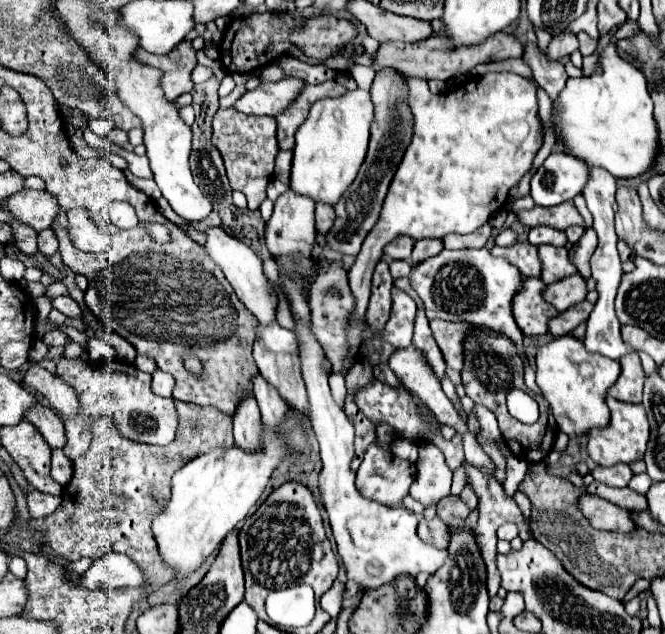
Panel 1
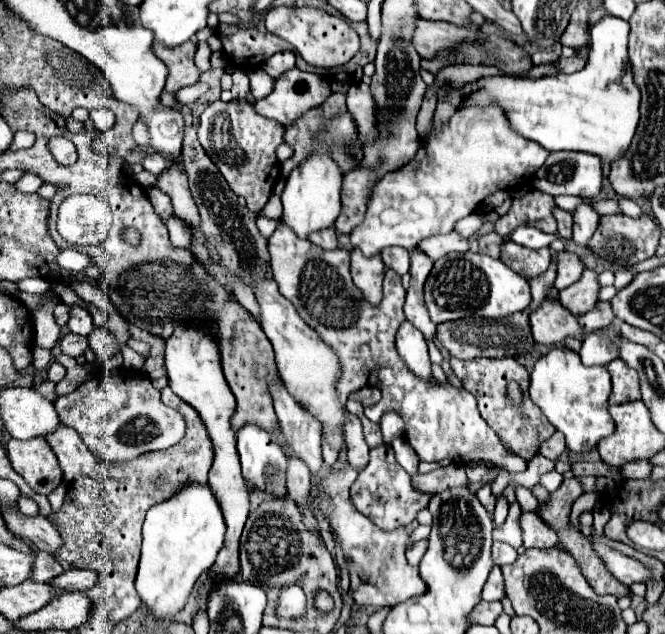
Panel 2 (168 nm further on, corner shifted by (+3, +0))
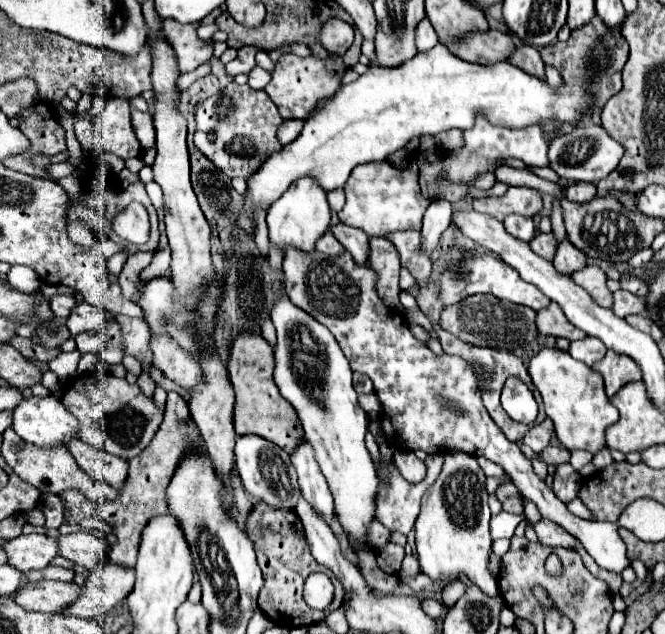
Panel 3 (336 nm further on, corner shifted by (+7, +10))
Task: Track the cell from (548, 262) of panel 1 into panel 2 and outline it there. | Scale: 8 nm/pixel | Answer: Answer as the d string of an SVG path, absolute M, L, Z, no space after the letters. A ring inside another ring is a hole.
M568 250L560 252L558 254L558 276L556 276L554 286L558 290L562 290L562 288L578 282L582 276L582 270L584 270L584 264L574 252L568 252Z

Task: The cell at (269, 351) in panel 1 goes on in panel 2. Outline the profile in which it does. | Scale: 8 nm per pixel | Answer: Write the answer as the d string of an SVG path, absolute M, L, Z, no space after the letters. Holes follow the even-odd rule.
M282 380L270 384L270 392L274 398L274 410L278 416L278 424L282 424L282 434L286 436L286 448L290 448L290 456L300 456L314 476L324 460L320 446L320 424L314 420L284 388Z

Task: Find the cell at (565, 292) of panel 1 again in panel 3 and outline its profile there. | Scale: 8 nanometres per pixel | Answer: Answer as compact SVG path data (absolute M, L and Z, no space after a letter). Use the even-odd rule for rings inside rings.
M588 264L586 268L574 272L570 276L578 286L582 286L586 292L590 292L592 300L598 304L598 306L604 306L604 308L610 308L610 298L612 298L612 292L606 288L606 274L600 266L596 264Z

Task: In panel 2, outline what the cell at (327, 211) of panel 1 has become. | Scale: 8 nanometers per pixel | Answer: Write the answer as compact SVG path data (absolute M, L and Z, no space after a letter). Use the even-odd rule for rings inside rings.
M326 228L326 230L314 232L310 236L310 242L320 246L322 250L338 250L338 240L336 240L336 230L334 228Z

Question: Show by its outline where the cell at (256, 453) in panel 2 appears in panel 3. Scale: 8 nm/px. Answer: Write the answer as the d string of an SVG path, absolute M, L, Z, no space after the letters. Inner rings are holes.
M244 434L236 440L236 468L240 472L244 488L258 500L264 500L276 508L286 506L294 510L294 502L298 500L298 480L296 470L290 462L290 456L276 444L268 442L266 438L260 438L256 434Z

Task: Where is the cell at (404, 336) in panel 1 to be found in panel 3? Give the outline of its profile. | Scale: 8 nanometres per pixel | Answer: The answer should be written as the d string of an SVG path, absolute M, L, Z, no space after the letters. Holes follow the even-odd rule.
M288 246L284 250L282 272L284 272L286 294L292 300L292 304L296 304L304 312L308 312L314 320L318 320L320 324L330 328L330 332L334 334L336 342L340 344L344 356L350 362L352 371L364 373L372 380L374 392L382 404L382 418L380 418L382 422L380 424L382 424L382 430L384 430L390 446L404 448L404 450L424 450L428 454L434 454L434 452L444 454L444 452L456 450L456 452L466 452L472 456L484 456L484 458L500 464L508 472L508 476L512 478L512 482L520 490L520 494L524 498L530 498L538 506L538 510L544 518L554 520L568 534L572 534L576 540L580 540L582 546L586 548L586 552L596 560L596 564L600 568L620 574L624 568L630 566L630 560L626 554L626 544L618 536L618 524L586 522L586 520L574 516L566 508L566 504L556 498L552 488L534 472L530 460L522 454L520 446L516 442L510 442L502 434L502 430L494 424L494 420L482 406L478 378L476 378L474 368L458 356L448 356L448 354L434 356L434 352L428 346L424 346L420 340L416 340L412 336L412 332L408 330L408 324L404 324L404 318L398 316L396 312L392 314L392 310L378 296L378 292L376 292L378 274L372 268L356 266L348 252L344 252L340 256L328 256L328 254L322 254L316 250L306 252L306 250L300 250L300 248L294 250L294 246Z

